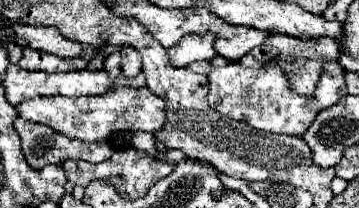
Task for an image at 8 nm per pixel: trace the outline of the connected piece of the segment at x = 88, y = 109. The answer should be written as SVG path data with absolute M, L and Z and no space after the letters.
M122 87L116 91L108 91L104 95L88 95L88 97L44 97L30 99L16 105L16 111L22 119L32 123L44 123L54 131L60 131L72 139L82 141L102 141L118 131L148 131L154 133L164 125L166 111L164 101L156 97L148 87L132 89Z

